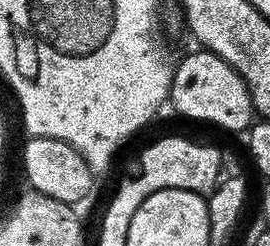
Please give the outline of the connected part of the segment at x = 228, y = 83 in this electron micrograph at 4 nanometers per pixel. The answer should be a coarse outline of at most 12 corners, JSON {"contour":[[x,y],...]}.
{"contour":[[205,49],[175,66],[168,101],[228,131],[254,114],[243,79]]}

